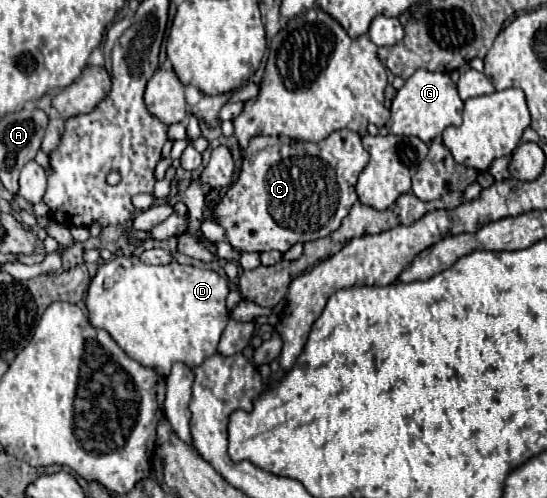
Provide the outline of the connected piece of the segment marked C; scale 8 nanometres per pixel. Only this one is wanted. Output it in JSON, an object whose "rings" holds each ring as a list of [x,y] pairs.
{"rings":[[[349,129],[333,131],[329,137],[325,137],[319,143],[297,141],[285,135],[253,137],[249,147],[243,153],[239,177],[211,207],[211,217],[215,219],[215,223],[219,223],[225,229],[227,243],[237,253],[253,253],[253,251],[285,253],[295,243],[309,243],[327,237],[335,229],[339,229],[341,221],[347,217],[347,213],[359,199],[355,185],[367,161],[369,161],[369,153],[363,149],[361,137]]]}

